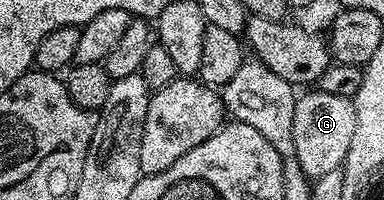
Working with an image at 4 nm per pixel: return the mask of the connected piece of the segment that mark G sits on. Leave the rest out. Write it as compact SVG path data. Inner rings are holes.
M320 91L302 92L295 103L293 134L295 155L306 177L316 179L327 175L327 171L342 168L345 164L347 147L351 147L351 135L355 135L355 111L352 100Z

